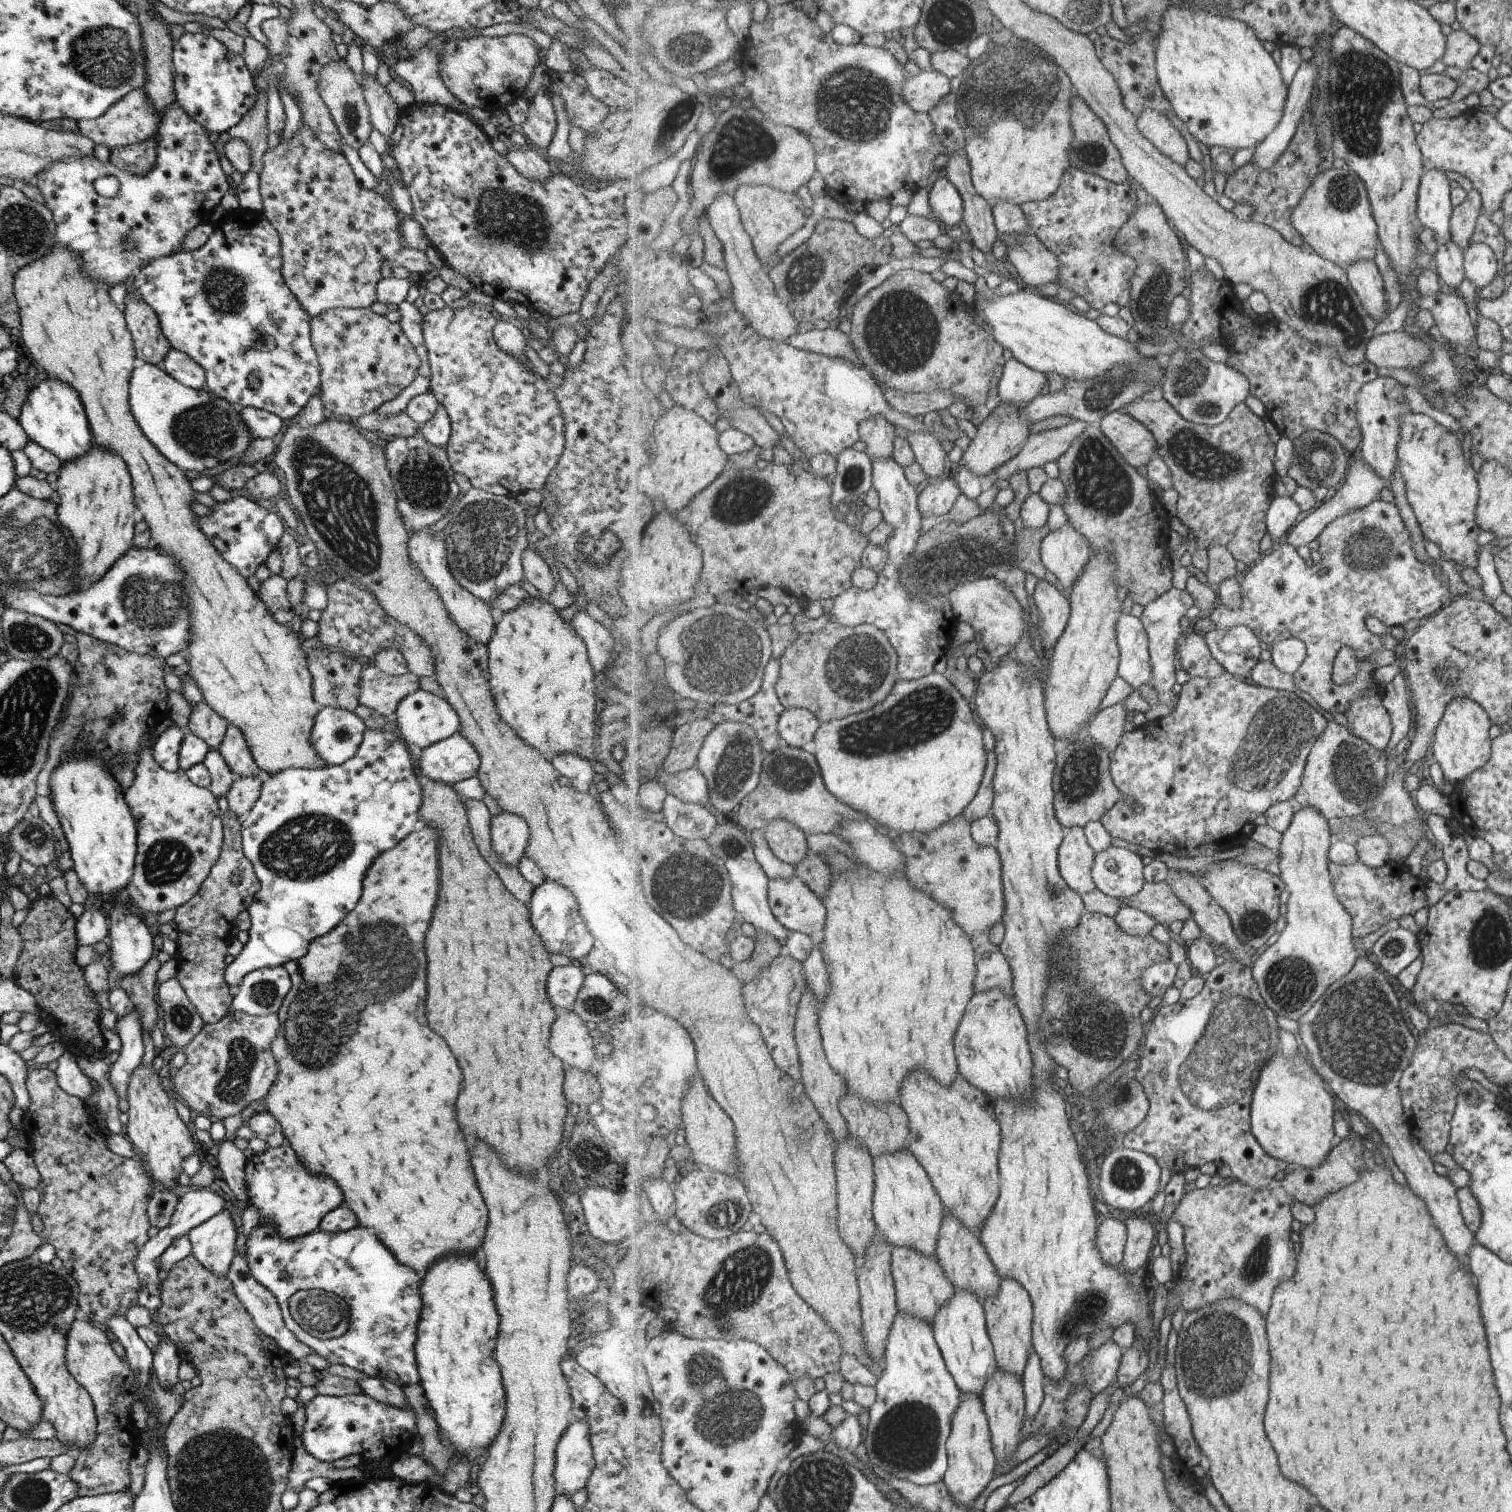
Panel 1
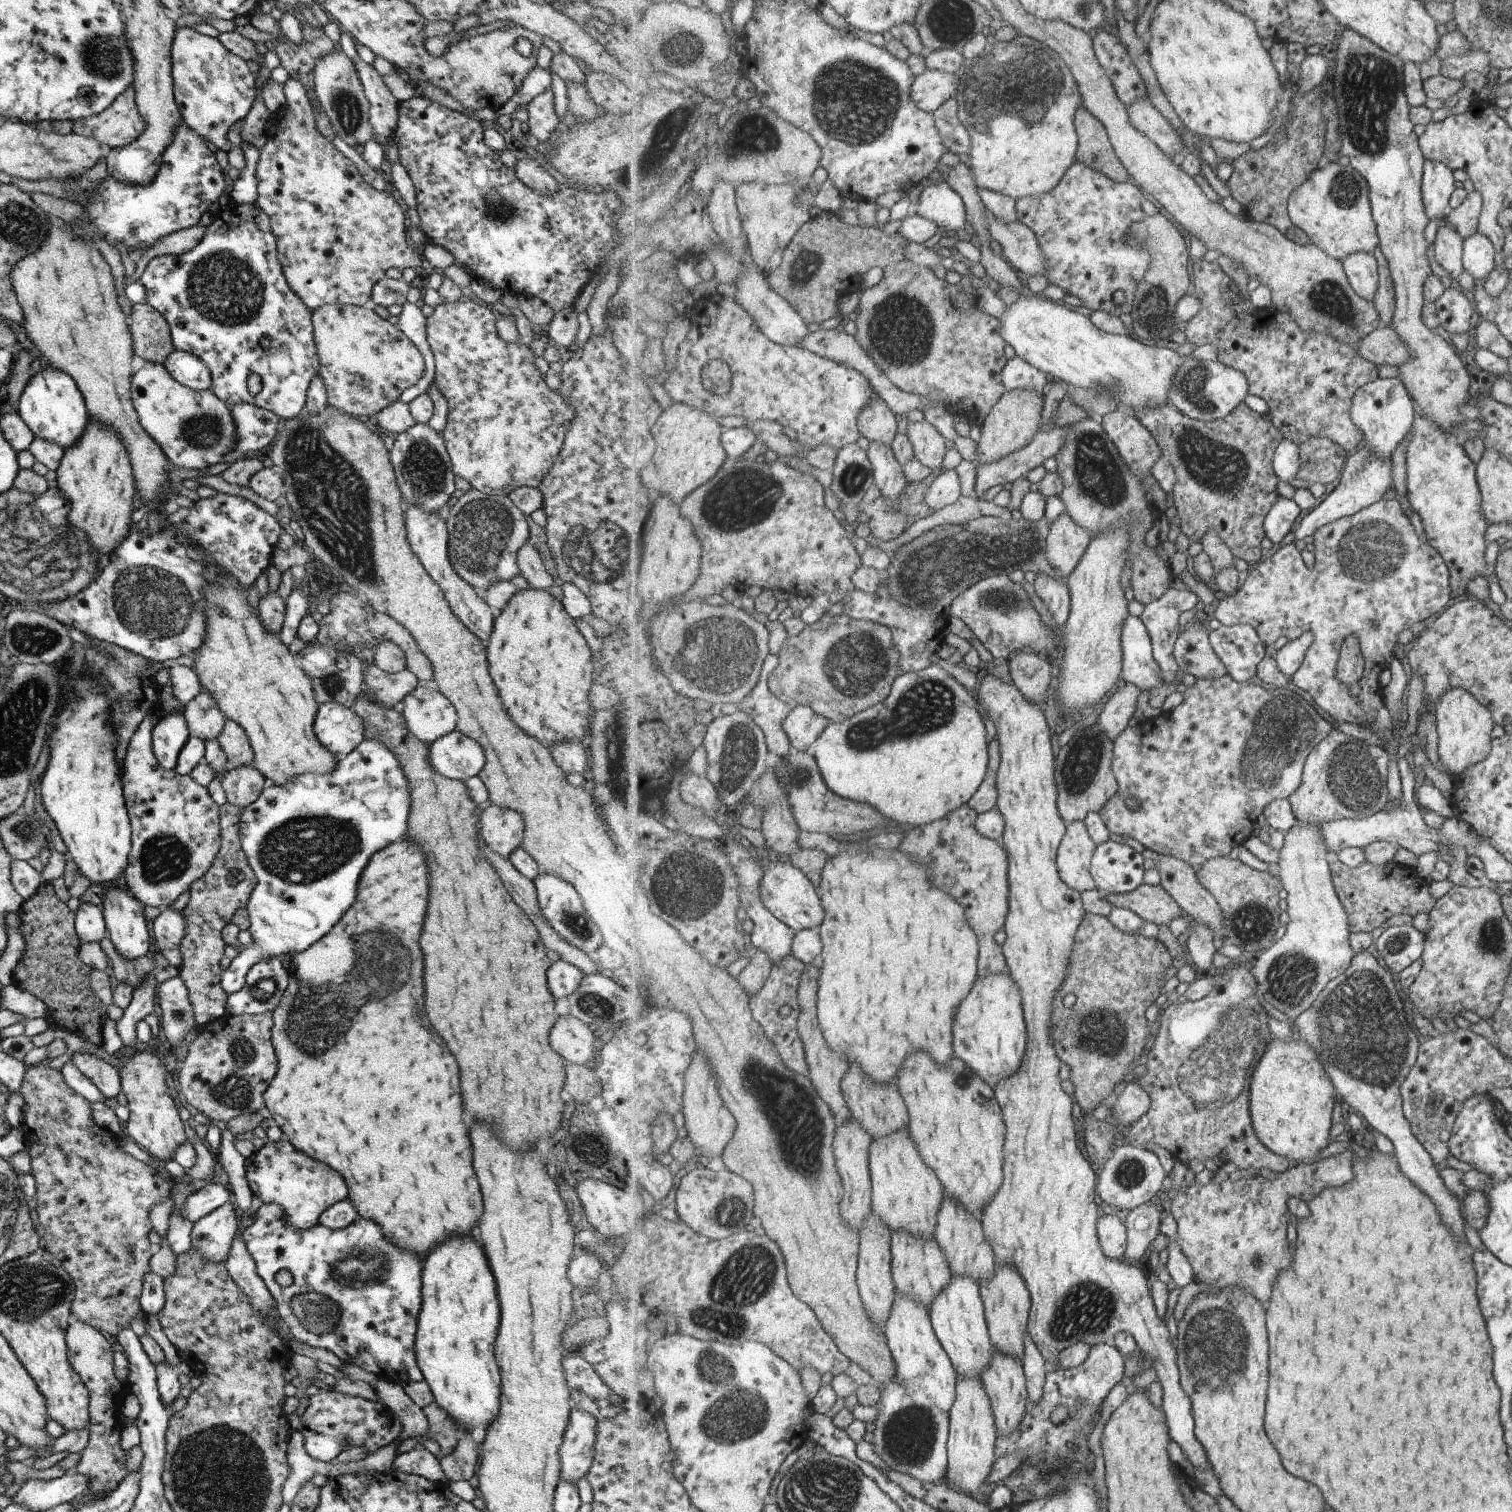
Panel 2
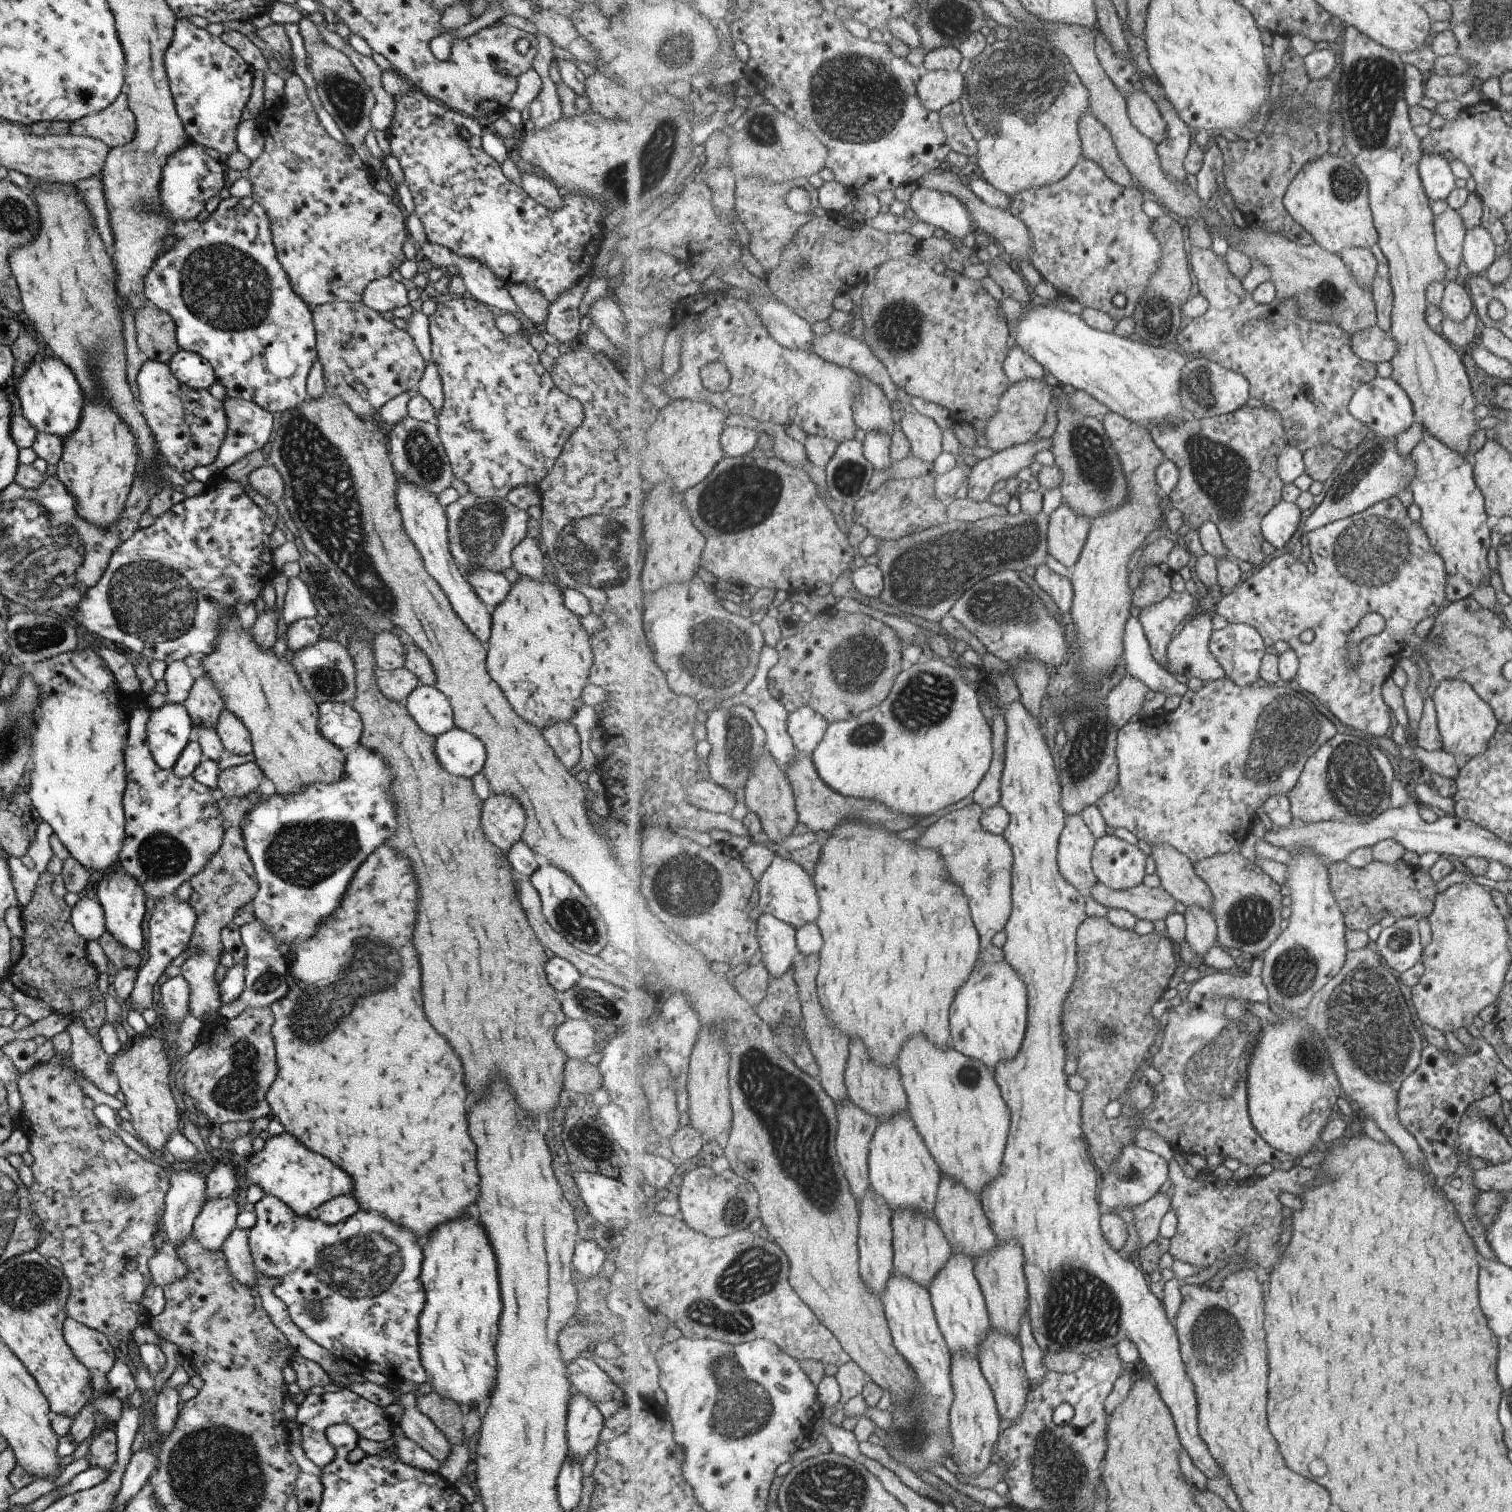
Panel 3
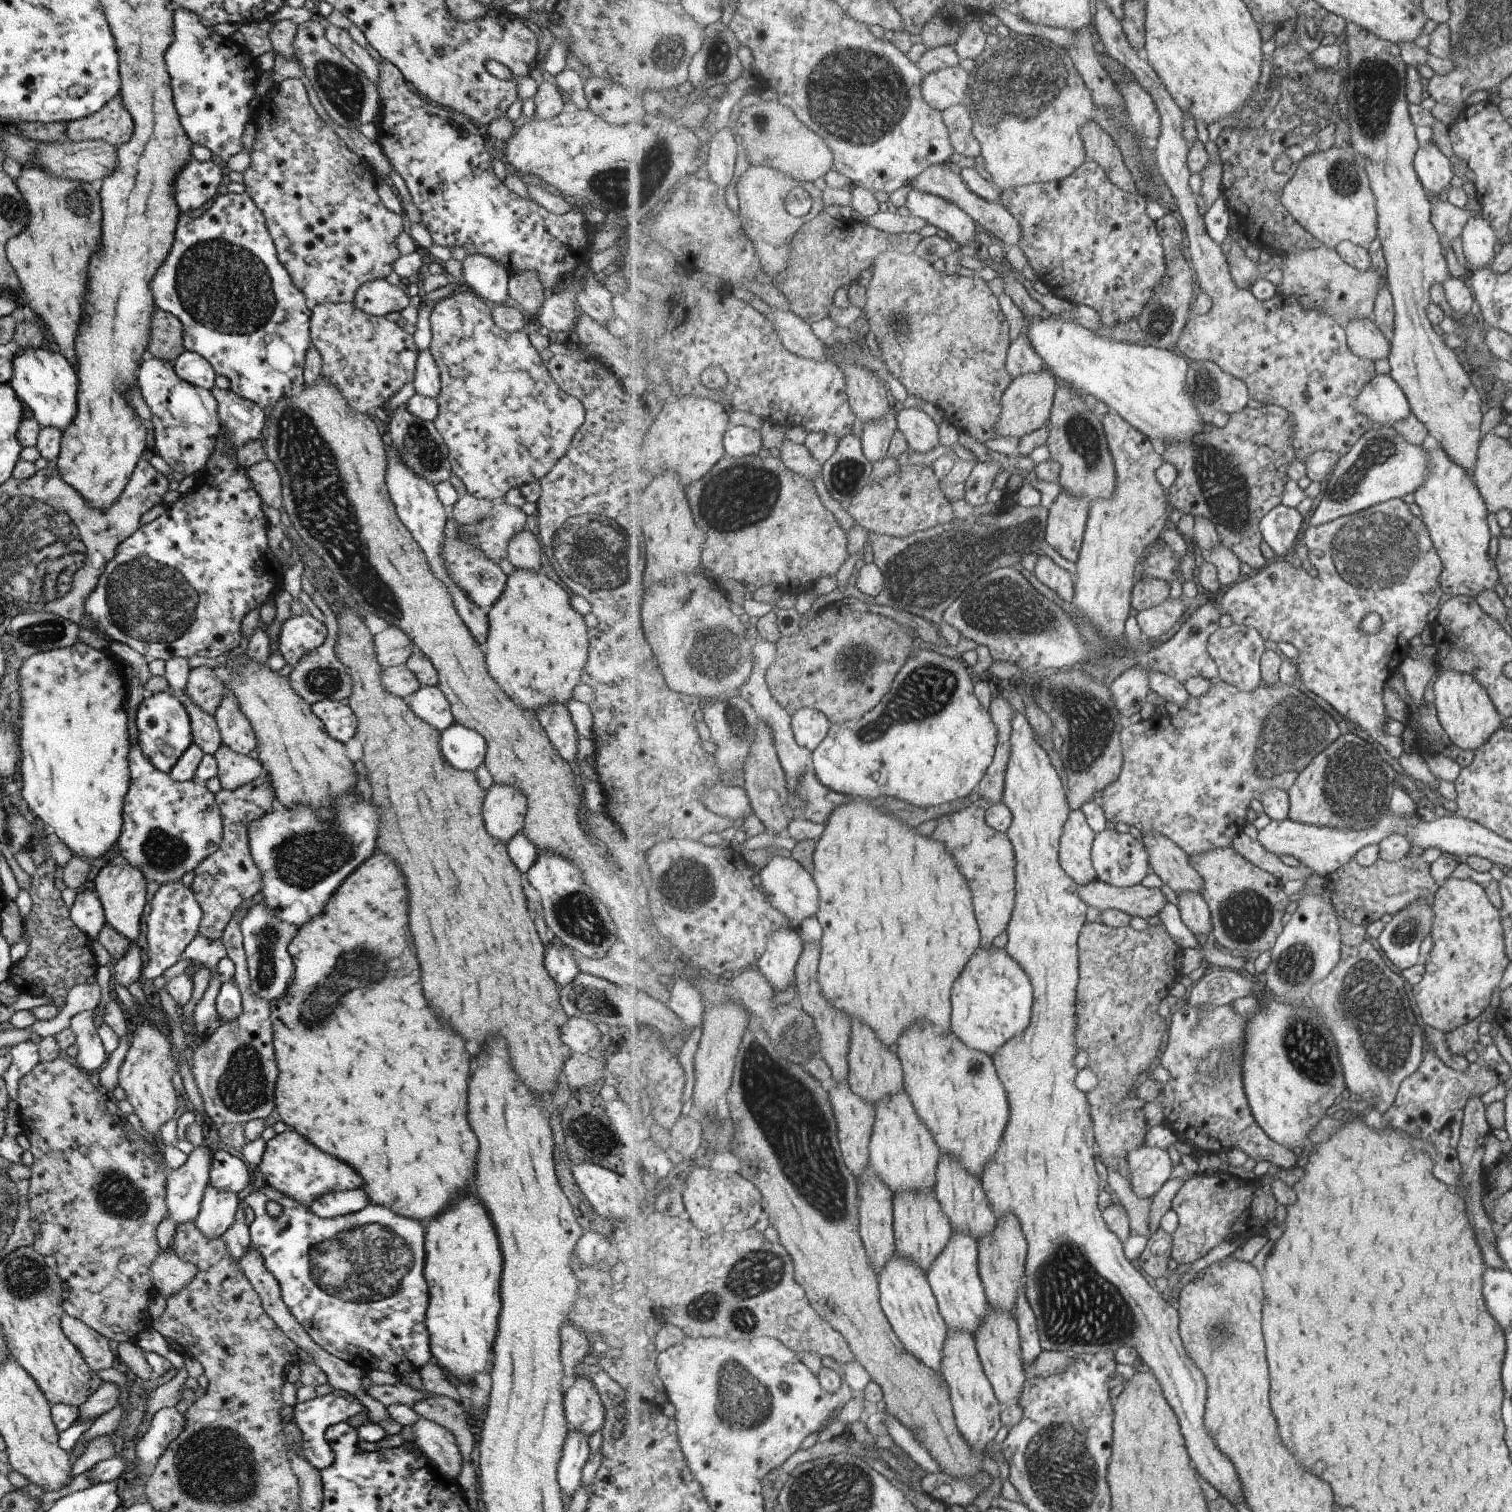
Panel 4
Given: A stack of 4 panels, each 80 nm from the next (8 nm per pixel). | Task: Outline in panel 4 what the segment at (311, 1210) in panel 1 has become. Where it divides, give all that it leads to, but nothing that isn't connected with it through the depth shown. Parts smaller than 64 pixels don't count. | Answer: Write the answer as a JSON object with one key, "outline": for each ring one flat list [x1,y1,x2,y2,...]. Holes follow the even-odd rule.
{"outline":[[293,1129,278,1133,264,1142,261,1162,254,1169,259,1169,265,1185,290,1196,304,1207,325,1193,361,1186,361,1176,351,1166,345,1166,345,1162,314,1147]]}

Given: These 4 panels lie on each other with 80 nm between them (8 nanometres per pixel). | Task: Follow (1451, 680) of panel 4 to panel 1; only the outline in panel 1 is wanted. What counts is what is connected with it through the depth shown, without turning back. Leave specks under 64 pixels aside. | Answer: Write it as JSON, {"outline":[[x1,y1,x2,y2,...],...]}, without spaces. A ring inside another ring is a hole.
{"outline":[[1459,695,1449,703,1432,745,1433,757,1443,772,1443,778,1455,786,1475,769,1481,768,1489,758,1488,714,1472,698]]}

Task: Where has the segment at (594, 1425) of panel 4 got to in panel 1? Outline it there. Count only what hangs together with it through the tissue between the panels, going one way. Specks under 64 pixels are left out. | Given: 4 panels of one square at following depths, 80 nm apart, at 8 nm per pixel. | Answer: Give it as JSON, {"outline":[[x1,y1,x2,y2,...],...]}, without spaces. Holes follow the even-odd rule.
{"outline":[[571,1419,554,1451,554,1496,571,1496,585,1486,593,1468,588,1424,581,1419]]}

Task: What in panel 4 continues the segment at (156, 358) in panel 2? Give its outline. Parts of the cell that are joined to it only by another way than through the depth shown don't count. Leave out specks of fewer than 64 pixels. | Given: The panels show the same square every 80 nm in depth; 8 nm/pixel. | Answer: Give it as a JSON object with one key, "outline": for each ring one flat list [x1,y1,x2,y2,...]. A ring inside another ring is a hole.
{"outline":[[157,309,150,320,147,356,160,358,172,363,184,351,182,345,182,324,170,312]]}

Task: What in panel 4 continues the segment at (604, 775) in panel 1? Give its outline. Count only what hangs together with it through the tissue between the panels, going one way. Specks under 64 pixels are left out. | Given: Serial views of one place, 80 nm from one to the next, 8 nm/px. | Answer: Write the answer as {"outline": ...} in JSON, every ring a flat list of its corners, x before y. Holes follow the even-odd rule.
{"outline":[[514,569,506,576,500,597,486,612,488,629,482,646,486,669,517,706,531,710,553,700,563,705,572,698,573,687,579,682,586,663,588,640,582,614,570,605,569,599,569,594,543,572]]}

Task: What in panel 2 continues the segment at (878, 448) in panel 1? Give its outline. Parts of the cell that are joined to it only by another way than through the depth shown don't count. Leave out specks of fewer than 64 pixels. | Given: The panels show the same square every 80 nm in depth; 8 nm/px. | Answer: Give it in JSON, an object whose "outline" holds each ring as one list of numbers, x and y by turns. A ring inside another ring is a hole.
{"outline":[[875,397,859,416,862,436,874,443,889,445,897,436,897,419,889,405,880,397]]}

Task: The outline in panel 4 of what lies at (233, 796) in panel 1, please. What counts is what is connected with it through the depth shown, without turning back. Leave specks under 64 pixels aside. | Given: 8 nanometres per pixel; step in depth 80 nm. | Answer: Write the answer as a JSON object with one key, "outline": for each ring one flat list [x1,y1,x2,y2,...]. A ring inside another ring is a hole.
{"outline":[[221,743,215,753,212,754,217,765,216,777,220,782,221,789,233,790,246,785,248,782,262,776,263,766,257,759,251,759,249,754,234,753,227,745]]}

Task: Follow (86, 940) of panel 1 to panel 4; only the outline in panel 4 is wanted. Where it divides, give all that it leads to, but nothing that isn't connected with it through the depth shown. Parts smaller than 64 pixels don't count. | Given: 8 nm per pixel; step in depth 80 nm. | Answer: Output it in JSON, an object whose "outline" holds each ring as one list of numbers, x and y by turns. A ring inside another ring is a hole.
{"outline":[[84,890,75,895,69,909,70,919,86,936,93,940,105,924,104,910,94,890]]}

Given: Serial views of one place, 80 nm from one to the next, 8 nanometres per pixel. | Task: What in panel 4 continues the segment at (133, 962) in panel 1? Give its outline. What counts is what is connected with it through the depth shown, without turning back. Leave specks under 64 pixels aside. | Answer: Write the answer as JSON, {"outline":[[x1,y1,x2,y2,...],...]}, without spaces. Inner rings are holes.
{"outline":[[121,853,115,854,94,878,94,891,103,907,106,923,128,941,135,941,139,934,139,922,145,906,145,885,146,880,139,869,132,867]]}

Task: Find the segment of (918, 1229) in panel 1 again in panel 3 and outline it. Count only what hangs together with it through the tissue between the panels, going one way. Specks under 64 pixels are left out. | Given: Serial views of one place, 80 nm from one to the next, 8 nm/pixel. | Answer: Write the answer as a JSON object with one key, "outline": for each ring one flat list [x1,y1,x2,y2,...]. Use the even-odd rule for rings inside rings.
{"outline":[[909,1108,886,1118,876,1128,870,1149,870,1182,897,1209,915,1209,935,1214,942,1172,940,1164,926,1145]]}

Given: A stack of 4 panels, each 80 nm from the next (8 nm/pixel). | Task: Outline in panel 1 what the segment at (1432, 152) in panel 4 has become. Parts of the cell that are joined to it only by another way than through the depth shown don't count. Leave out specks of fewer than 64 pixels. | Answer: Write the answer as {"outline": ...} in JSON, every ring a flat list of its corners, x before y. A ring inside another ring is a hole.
{"outline":[[1431,169,1425,172,1420,182,1417,216,1422,227,1433,231,1438,245,1452,241,1451,219,1454,207,1447,171]]}

